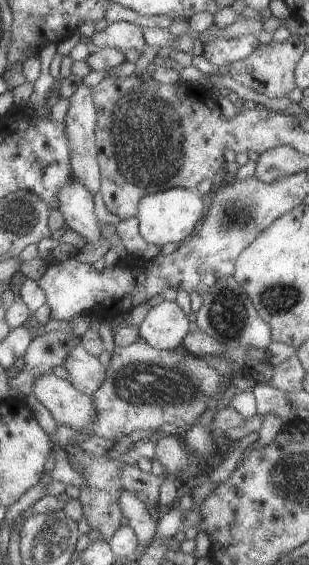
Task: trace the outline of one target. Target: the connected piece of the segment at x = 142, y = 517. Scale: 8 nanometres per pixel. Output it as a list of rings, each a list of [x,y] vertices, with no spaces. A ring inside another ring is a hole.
[[[123,490],[119,496],[118,506],[122,517],[129,520],[128,526],[134,531],[138,544],[149,544],[156,534],[157,518],[153,518],[147,508],[128,491]]]

